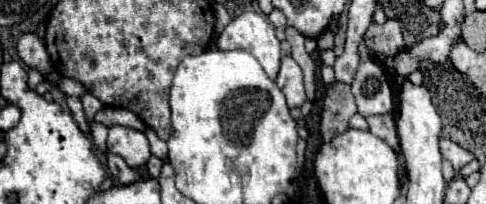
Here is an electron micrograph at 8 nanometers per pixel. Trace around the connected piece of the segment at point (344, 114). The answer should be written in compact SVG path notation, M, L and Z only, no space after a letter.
M333 82L327 88L323 112L321 112L321 136L329 142L333 136L343 134L349 128L349 118L357 112L355 98L351 94L351 86L343 82Z

